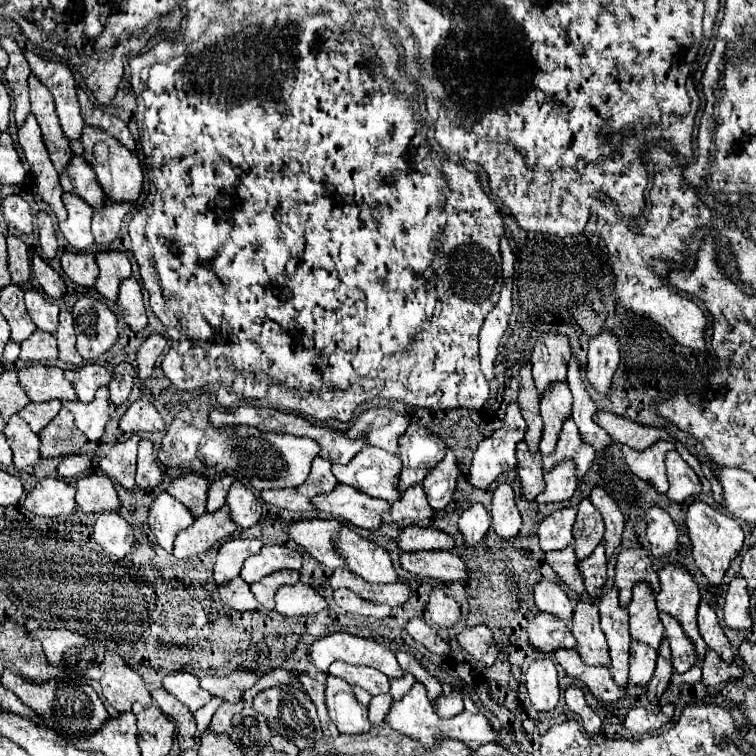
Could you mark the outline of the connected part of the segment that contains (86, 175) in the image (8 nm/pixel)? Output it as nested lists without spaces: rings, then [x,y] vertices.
[[[74,155],[68,169],[64,169],[60,183],[66,193],[78,195],[94,211],[100,211],[104,207],[104,191],[98,187],[92,167],[88,167],[88,163],[84,163],[84,159],[80,159],[78,155]]]

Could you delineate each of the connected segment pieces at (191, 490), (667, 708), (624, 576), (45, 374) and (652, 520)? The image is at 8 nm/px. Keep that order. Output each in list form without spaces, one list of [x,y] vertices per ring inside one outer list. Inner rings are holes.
[[[196,473],[176,477],[168,485],[168,493],[174,495],[178,501],[182,501],[194,517],[206,511],[206,491],[208,491],[208,481]]]
[[[672,704],[665,705],[658,715],[650,713],[642,707],[634,707],[634,709],[628,711],[628,715],[624,719],[624,725],[632,733],[648,733],[648,731],[654,731],[654,729],[660,729],[662,725],[666,725],[674,716],[674,711]]]
[[[642,547],[620,551],[618,563],[616,563],[614,587],[618,589],[622,607],[626,607],[630,603],[632,587],[638,581],[646,581],[652,587],[652,591],[658,591],[658,573],[654,571],[648,553]]]
[[[30,365],[18,371],[18,383],[24,387],[26,395],[32,403],[42,403],[50,399],[58,401],[74,401],[74,389],[64,379],[64,371],[60,367],[48,365]]]
[[[656,505],[652,509],[648,509],[648,533],[646,533],[646,539],[650,543],[652,557],[664,557],[678,545],[676,525],[672,523],[670,515],[664,509],[656,507]]]

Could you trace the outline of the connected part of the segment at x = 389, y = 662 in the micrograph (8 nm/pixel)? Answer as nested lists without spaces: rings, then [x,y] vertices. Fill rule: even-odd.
[[[332,633],[322,639],[316,639],[310,647],[312,665],[326,671],[334,661],[346,661],[354,665],[368,665],[382,671],[388,679],[402,677],[394,651],[382,647],[380,643],[364,637],[354,637],[348,633]]]

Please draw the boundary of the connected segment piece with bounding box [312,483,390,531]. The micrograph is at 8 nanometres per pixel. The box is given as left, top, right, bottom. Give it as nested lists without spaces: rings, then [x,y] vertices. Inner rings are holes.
[[[338,483],[334,491],[322,493],[312,499],[314,507],[322,513],[328,513],[348,525],[356,525],[368,531],[376,531],[382,521],[382,513],[390,509],[390,503],[356,491],[354,487]]]

